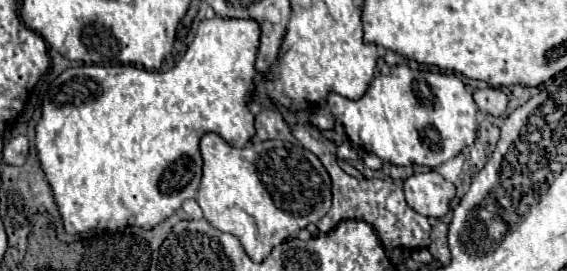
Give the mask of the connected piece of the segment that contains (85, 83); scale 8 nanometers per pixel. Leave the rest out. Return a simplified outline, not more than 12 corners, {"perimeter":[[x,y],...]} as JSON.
{"perimeter":[[260,27],[168,73],[82,65],[36,153],[66,233],[154,229],[254,135]]}

